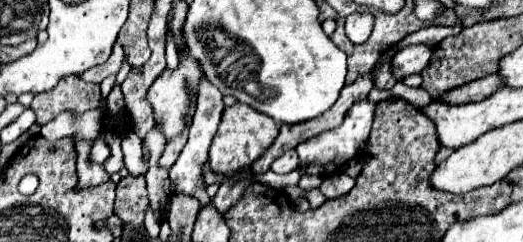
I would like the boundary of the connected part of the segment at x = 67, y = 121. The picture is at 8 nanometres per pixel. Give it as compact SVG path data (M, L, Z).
M101 109L86 111L81 114L63 112L41 128L41 136L49 142L61 138L73 140L94 140L101 132Z

